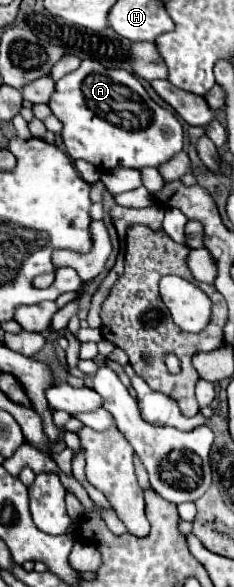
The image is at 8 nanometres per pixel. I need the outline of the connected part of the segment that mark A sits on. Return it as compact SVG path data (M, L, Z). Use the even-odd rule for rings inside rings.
M82 61L82 65L56 81L56 91L50 99L52 113L62 121L64 131L62 139L66 145L66 151L72 159L84 159L92 163L98 171L106 173L116 167L132 167L132 169L144 169L154 167L160 169L166 161L170 161L176 153L184 149L184 131L182 123L176 119L176 115L158 103L150 99L138 77L124 69L106 69L98 61ZM102 113L114 113L114 125L102 117Z

